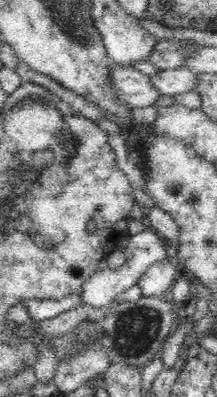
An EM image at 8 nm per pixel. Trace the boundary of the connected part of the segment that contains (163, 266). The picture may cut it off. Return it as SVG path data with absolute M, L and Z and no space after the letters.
M166 258L151 266L138 281L142 295L145 297L168 298L176 275L175 263Z

